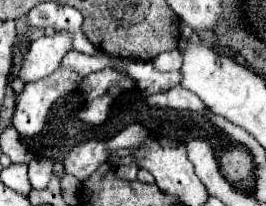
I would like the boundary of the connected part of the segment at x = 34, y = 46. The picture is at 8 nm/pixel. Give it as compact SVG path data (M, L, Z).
M55 32L53 36L41 36L31 42L23 64L21 64L21 74L19 78L23 82L35 82L51 72L55 72L67 52L73 50L73 34L71 32Z

